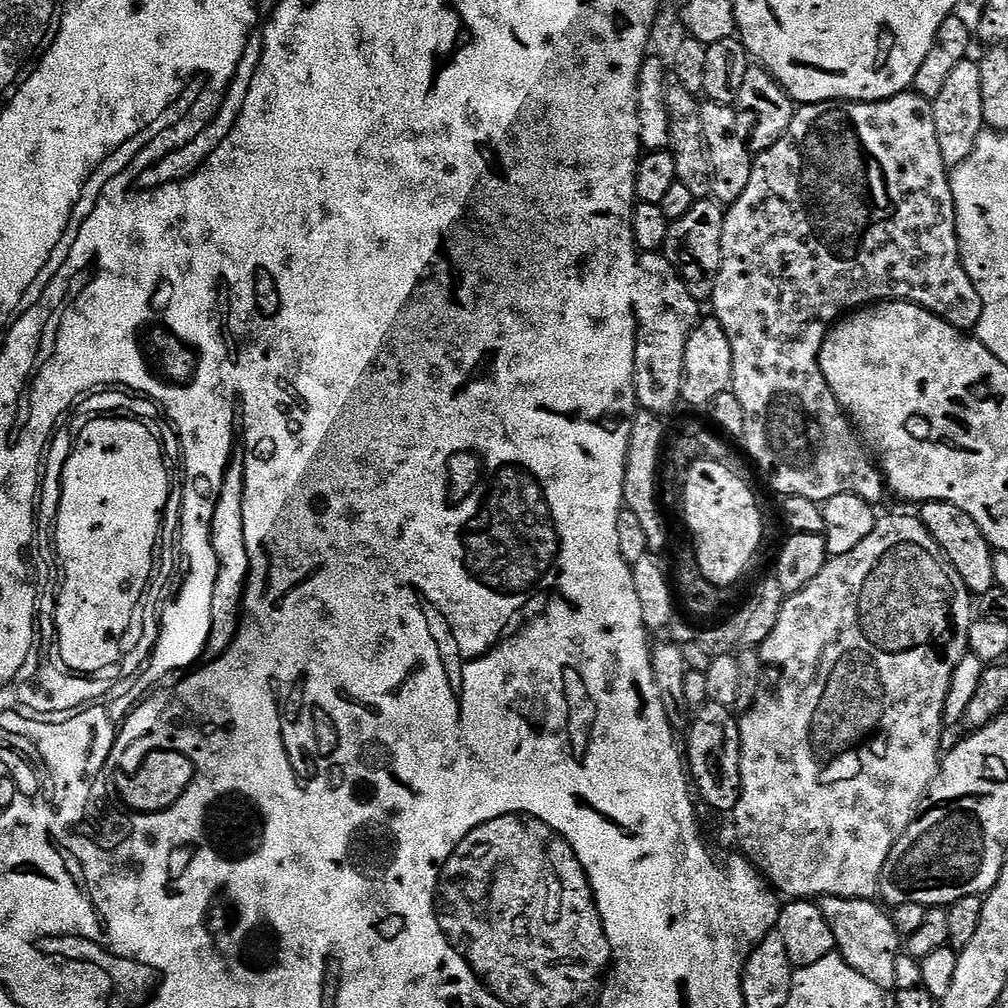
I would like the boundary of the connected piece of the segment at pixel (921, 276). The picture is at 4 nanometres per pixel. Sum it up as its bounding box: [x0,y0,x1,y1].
[710,90,982,506]

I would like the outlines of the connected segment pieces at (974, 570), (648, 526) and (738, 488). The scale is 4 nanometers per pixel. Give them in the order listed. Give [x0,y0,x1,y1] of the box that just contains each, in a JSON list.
[[918,500,995,597],[624,410,668,548],[684,459,764,586]]

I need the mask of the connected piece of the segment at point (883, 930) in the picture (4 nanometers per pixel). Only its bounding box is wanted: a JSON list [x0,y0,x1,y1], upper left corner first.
[818,896,902,990]

